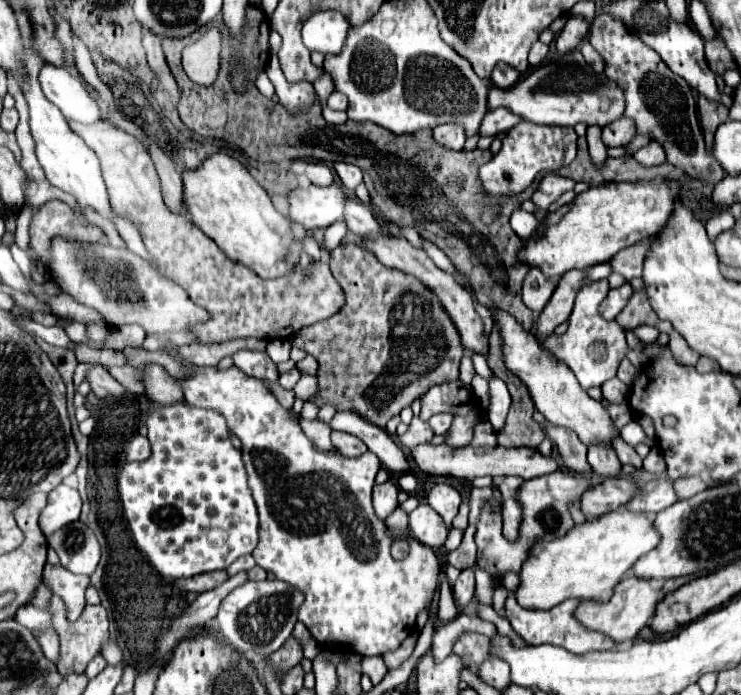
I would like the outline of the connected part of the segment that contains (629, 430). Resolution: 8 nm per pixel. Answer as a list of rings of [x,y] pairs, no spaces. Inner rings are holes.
[[[631,421],[625,425],[621,429],[620,435],[626,443],[633,447],[643,442],[646,442],[650,447],[653,446],[652,440],[645,435],[642,427],[636,421]]]

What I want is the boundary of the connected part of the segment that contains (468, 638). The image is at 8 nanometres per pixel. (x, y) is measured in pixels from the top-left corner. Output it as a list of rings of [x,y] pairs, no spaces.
[[[464,632],[454,644],[454,654],[458,654],[476,674],[476,668],[484,658],[488,658],[488,638],[478,632]]]

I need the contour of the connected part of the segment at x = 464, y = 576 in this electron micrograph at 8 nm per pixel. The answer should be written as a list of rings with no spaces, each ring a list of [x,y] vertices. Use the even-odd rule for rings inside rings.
[[[472,568],[460,572],[460,578],[452,586],[452,594],[454,594],[454,600],[460,608],[460,612],[462,612],[474,598],[474,570]]]

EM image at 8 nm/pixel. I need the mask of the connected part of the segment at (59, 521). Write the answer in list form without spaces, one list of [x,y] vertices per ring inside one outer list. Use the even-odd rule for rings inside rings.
[[[75,473],[68,475],[48,494],[48,504],[40,514],[40,528],[46,536],[58,528],[78,520],[82,500],[78,494],[78,479]]]

